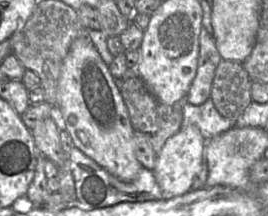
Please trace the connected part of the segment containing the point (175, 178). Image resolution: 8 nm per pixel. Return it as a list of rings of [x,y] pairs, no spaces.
[[[195,125],[180,129],[167,139],[156,156],[156,163],[152,170],[161,189],[162,199],[171,199],[191,191],[194,177],[199,173],[204,161],[206,142],[199,128]]]

